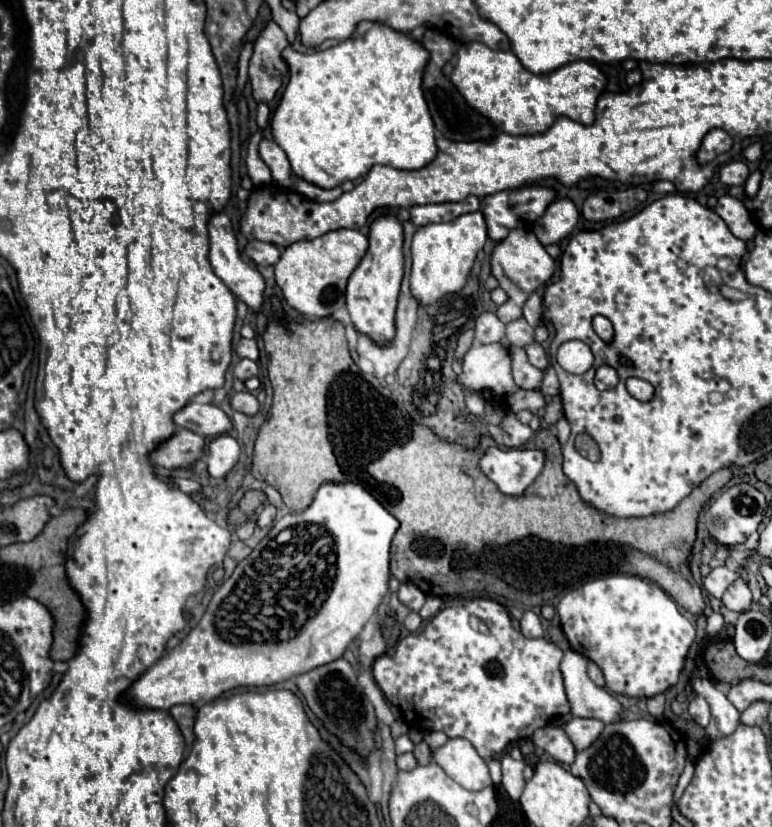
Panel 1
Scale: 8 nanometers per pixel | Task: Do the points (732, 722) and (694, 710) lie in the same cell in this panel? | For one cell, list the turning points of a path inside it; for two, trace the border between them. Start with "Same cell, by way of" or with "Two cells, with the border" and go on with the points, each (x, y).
Two cells, with the border (693, 694), (701, 695), (703, 696), (703, 698), (706, 698), (707, 704), (709, 704), (710, 706), (710, 722), (705, 729)

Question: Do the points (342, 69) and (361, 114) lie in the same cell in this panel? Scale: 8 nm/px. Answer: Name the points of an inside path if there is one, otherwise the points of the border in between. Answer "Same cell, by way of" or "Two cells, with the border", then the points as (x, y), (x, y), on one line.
Same cell, by way of (350, 91), (350, 106)

